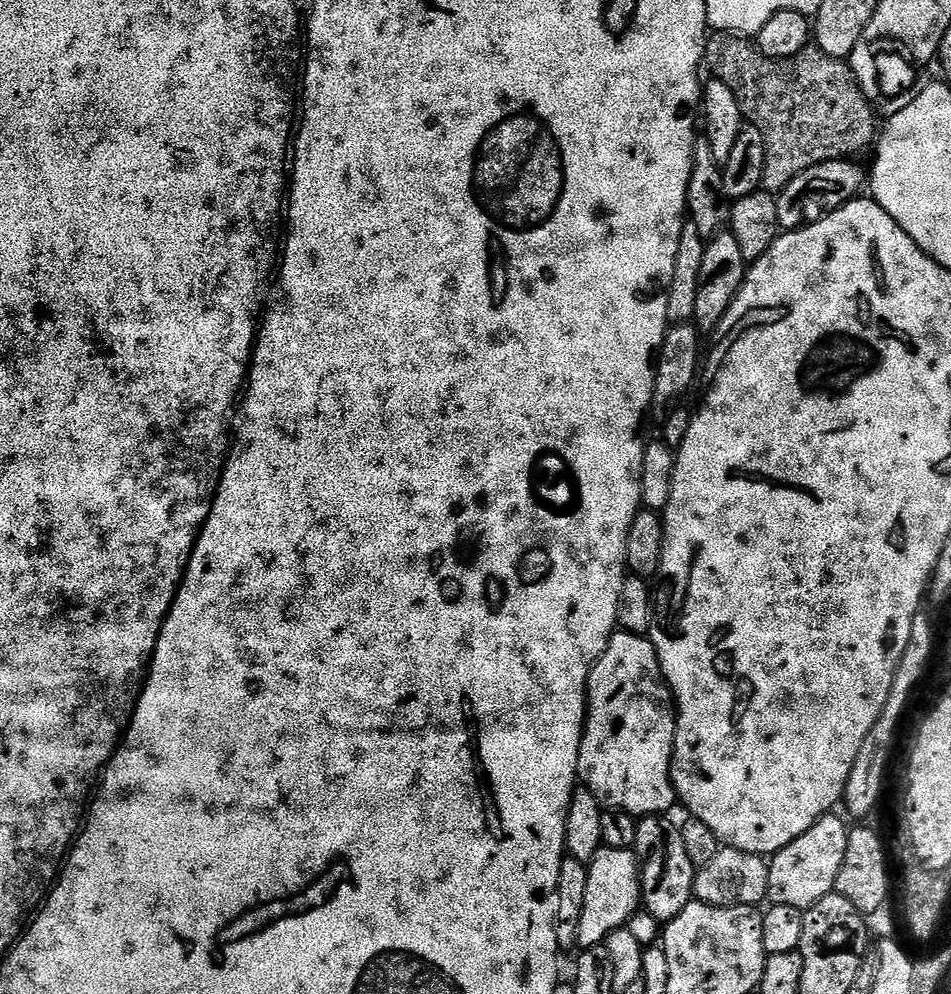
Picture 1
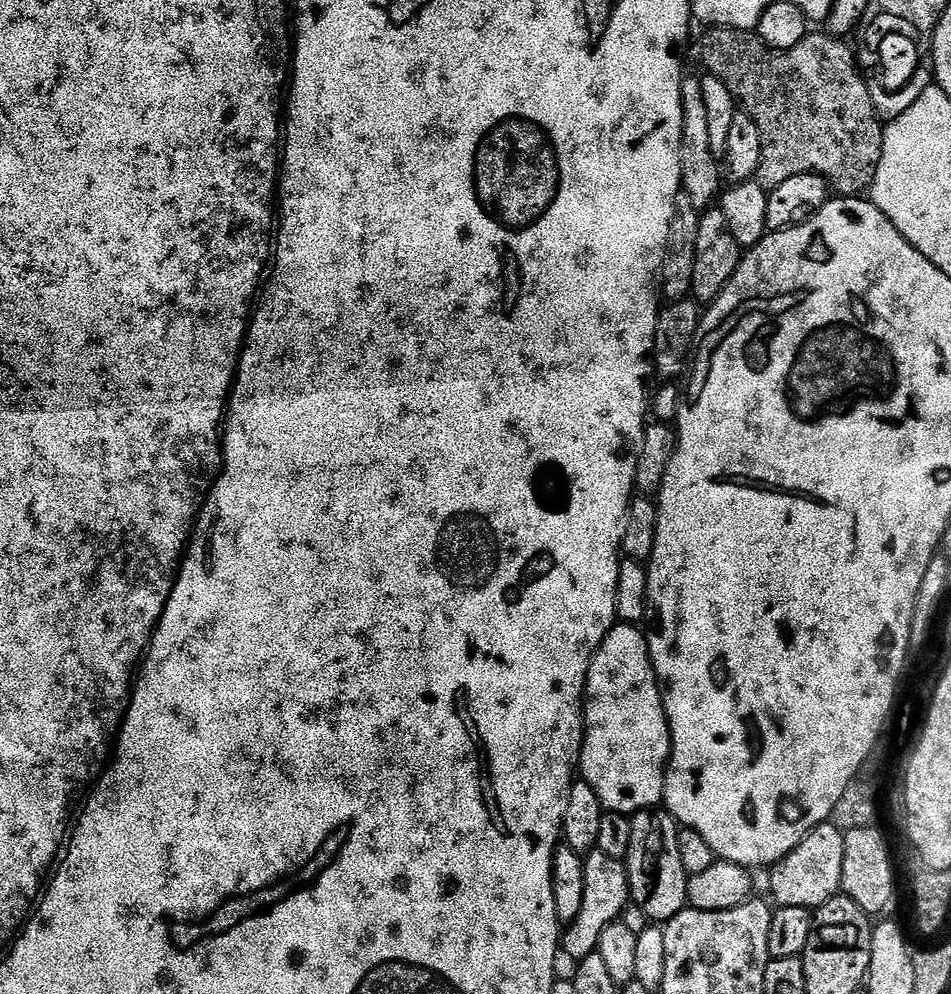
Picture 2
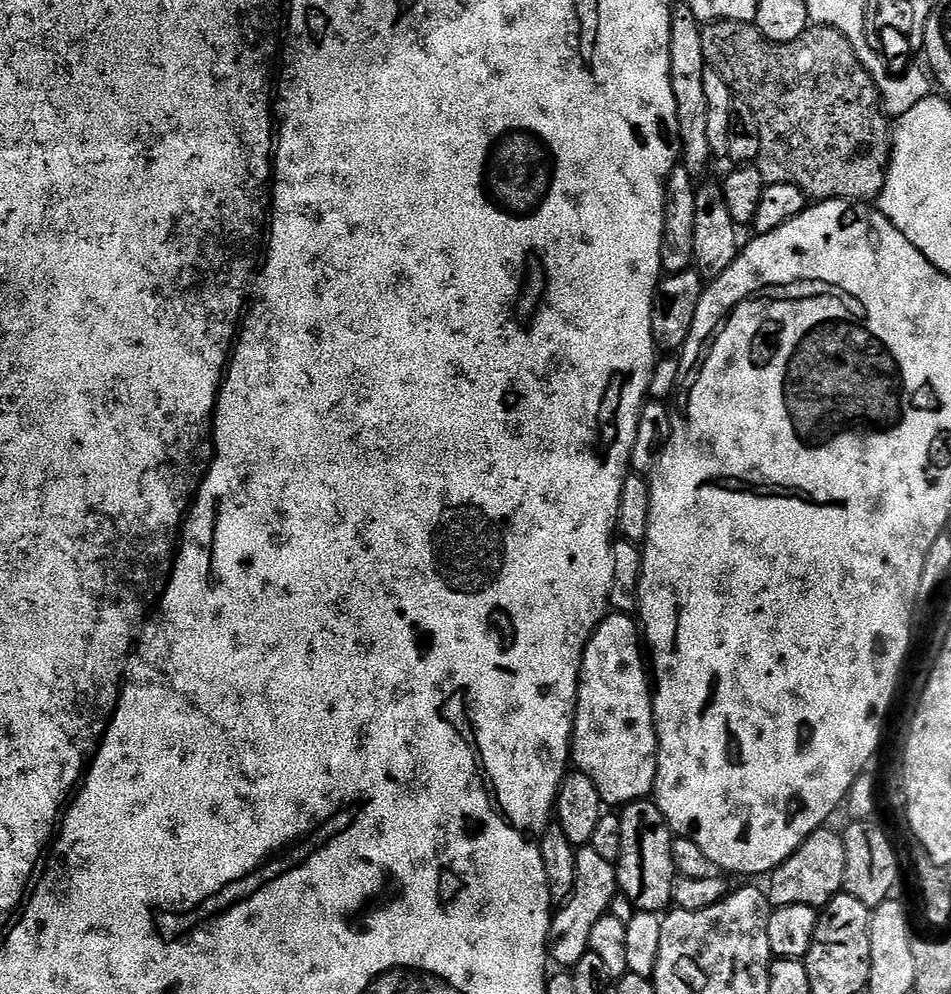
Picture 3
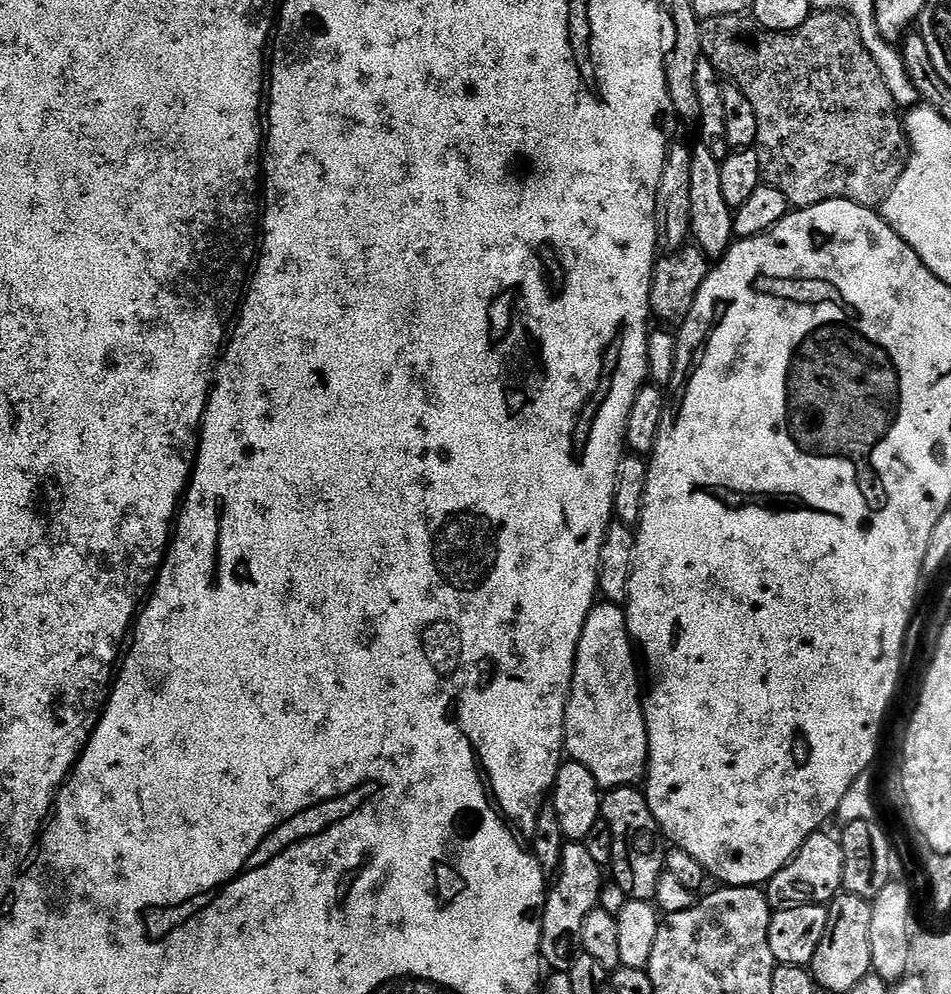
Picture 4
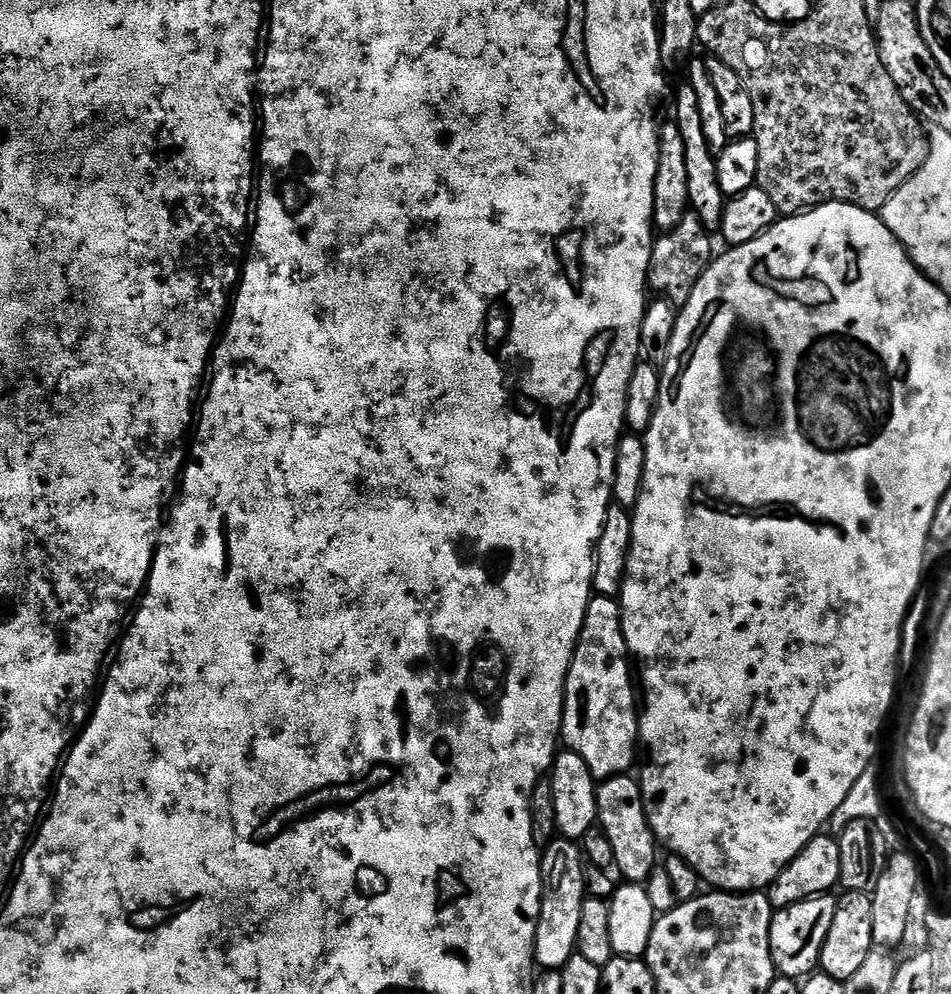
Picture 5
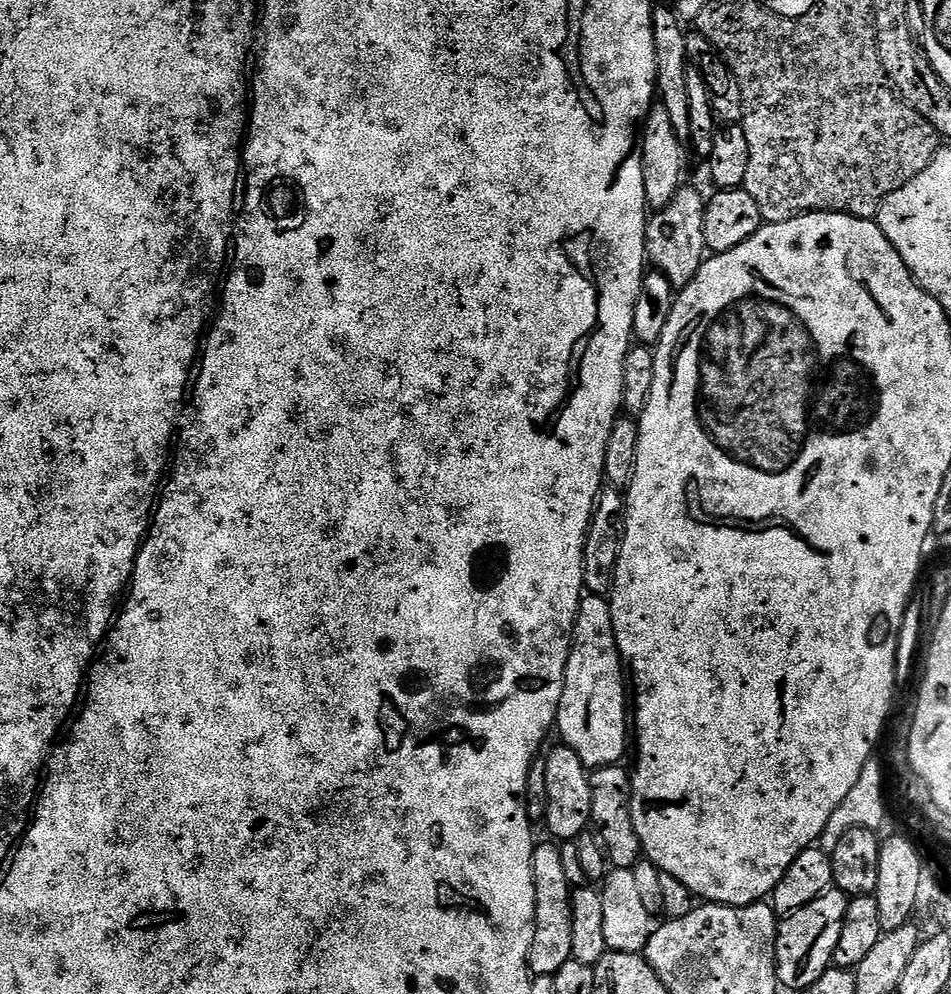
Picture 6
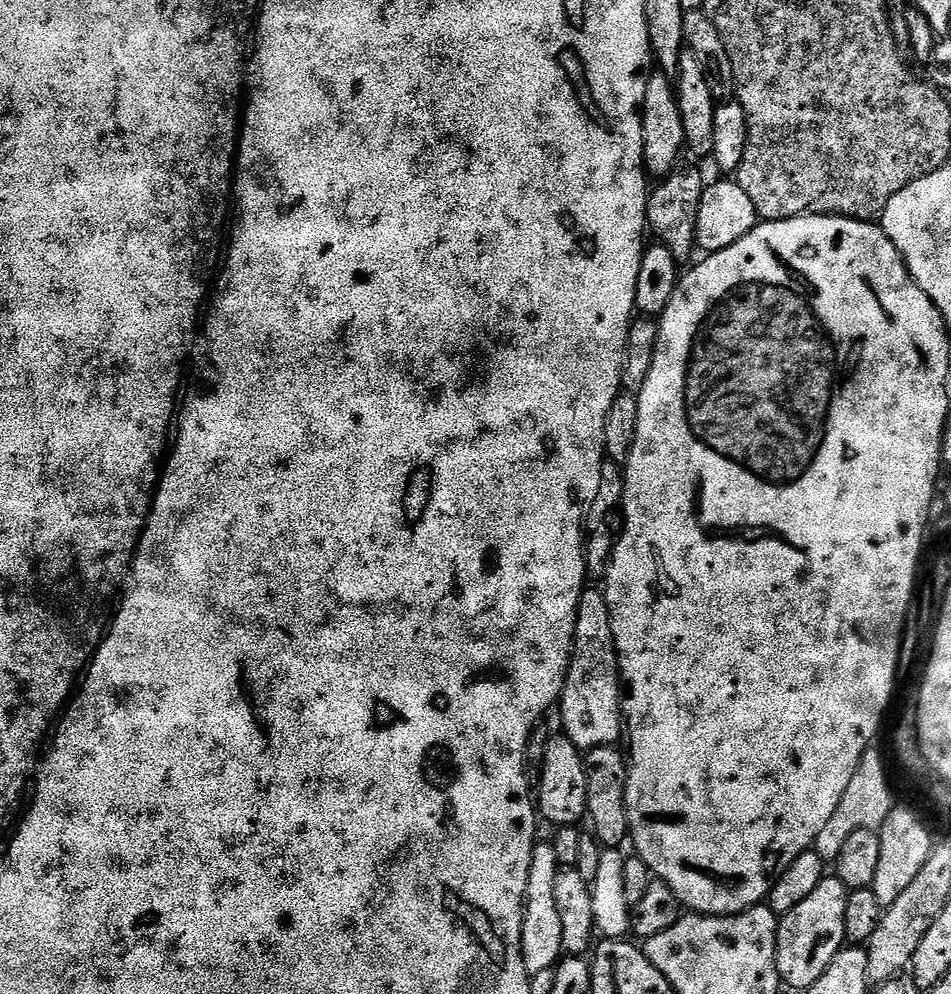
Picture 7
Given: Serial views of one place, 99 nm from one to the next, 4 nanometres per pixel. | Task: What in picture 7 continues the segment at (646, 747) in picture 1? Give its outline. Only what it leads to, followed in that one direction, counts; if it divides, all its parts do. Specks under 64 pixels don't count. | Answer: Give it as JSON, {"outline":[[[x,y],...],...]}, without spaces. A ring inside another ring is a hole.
{"outline":[[[585,591],[580,597],[580,606],[576,610],[576,635],[572,642],[572,655],[568,661],[568,675],[564,682],[564,690],[558,701],[560,720],[564,723],[563,735],[574,747],[581,750],[606,748],[615,745],[616,739],[622,736],[622,713],[620,701],[622,685],[618,679],[618,668],[614,663],[614,649],[610,643],[608,631],[608,611],[603,591]]]}

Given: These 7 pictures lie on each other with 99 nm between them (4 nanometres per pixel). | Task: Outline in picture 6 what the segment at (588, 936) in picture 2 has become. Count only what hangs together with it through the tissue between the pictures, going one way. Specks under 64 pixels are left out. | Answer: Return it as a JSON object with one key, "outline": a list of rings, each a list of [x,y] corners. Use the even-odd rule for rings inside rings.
{"outline":[[[556,842],[548,843],[552,844],[537,843],[532,849],[532,873],[536,887],[536,929],[528,955],[528,967],[533,977],[555,977],[556,972],[562,970],[562,966],[566,966],[566,962],[572,959],[570,922],[573,889],[570,887],[570,868],[566,860],[564,864],[564,856],[560,853],[561,845]]]}

